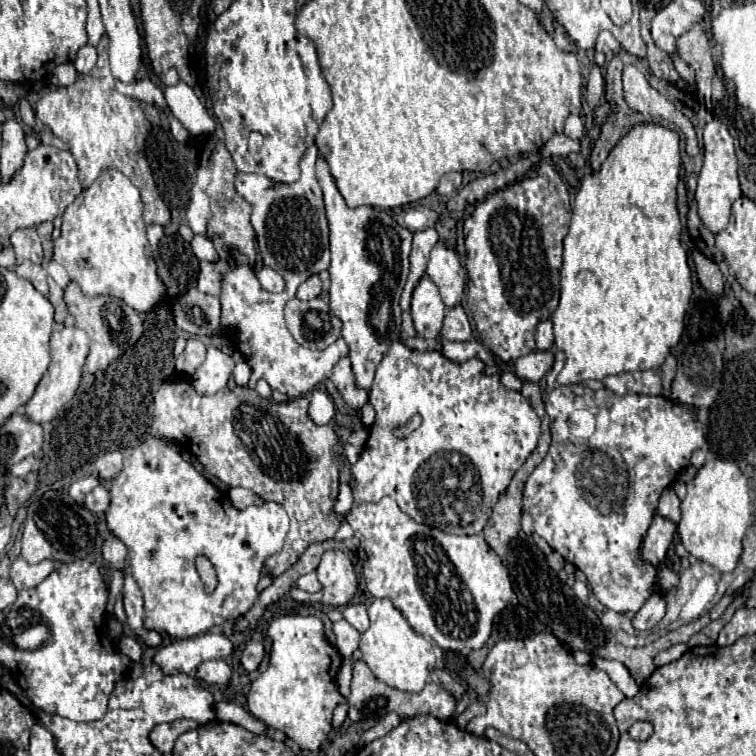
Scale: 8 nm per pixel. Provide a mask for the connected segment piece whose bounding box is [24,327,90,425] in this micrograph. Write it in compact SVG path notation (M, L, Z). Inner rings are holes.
M60 327L52 333L52 339L50 339L52 363L50 363L48 371L44 373L42 381L38 383L34 397L24 405L24 413L30 421L40 423L40 425L52 421L56 417L56 413L74 397L74 393L80 385L80 379L82 379L82 367L84 367L84 361L88 355L88 343L90 343L88 335L78 327Z

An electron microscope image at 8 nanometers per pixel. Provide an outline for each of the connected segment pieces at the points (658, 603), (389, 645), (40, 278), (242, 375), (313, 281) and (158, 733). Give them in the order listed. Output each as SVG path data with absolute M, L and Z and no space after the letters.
M654 593L644 605L642 609L634 615L632 625L636 631L650 631L652 627L656 627L660 623L660 619L666 613L666 601L662 593Z
M376 599L368 607L368 617L370 617L370 627L366 633L362 633L360 651L370 671L376 675L376 679L386 683L388 687L410 691L410 693L420 693L424 685L428 683L428 677L436 663L432 645L424 637L412 631L408 621L392 605L390 599Z
M24 261L22 265L16 265L16 275L28 279L42 295L48 295L48 283L46 283L46 269L42 265L34 265Z
M238 363L234 369L234 379L238 385L248 385L248 379L252 375L252 369L248 367L248 363Z
M312 275L308 281L304 281L300 287L298 287L298 293L296 297L302 299L302 301L308 301L308 299L316 299L322 291L322 283L320 283L320 277L318 275Z
M180 719L174 723L164 723L164 725L156 725L150 733L150 741L152 745L160 751L160 753L170 753L174 747L174 741L178 735L196 729L198 723L192 719Z

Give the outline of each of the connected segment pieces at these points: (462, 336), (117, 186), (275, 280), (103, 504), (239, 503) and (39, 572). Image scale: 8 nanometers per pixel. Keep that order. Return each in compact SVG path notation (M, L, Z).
M462 305L446 309L444 327L440 333L448 341L468 341L468 337L472 336L472 327Z
M104 171L92 187L82 191L62 215L62 235L54 241L54 259L62 263L84 295L114 295L132 309L146 313L160 301L164 285L156 275L152 247L142 221L140 187L120 171Z
M262 267L262 269L256 273L256 277L258 277L260 285L262 285L266 291L276 291L276 293L284 291L284 279L282 279L282 275L276 273L274 269Z
M104 485L94 487L94 489L86 495L84 505L86 505L92 513L104 513L104 511L108 509L108 505L110 505L110 493L108 493L108 489L106 489Z
M242 487L230 489L230 491L228 491L228 497L230 497L230 501L232 501L232 505L234 505L236 509L246 509L246 507L250 507L250 505L260 505L260 503L264 503L264 499L262 499L260 495L256 495L256 493L250 491L250 489L242 489Z
M18 557L12 567L10 567L10 579L14 583L14 587L20 589L30 589L36 587L38 583L42 583L50 573L54 571L54 563L52 561L42 561L38 565L30 565L28 561L24 561L22 557Z

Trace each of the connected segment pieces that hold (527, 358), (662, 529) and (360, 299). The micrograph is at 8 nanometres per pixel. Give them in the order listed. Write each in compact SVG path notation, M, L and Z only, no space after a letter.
M532 351L514 361L514 371L522 381L538 383L552 369L552 363L554 363L552 351Z
M656 513L652 525L642 541L642 557L652 565L664 563L666 551L674 539L674 533L676 533L676 523L662 517L660 513Z
M318 157L316 163L316 177L320 181L322 193L324 193L324 205L326 205L326 217L330 223L330 251L332 251L332 263L330 263L330 309L332 313L342 321L342 339L346 341L352 361L352 371L356 375L356 385L364 391L370 391L374 371L382 361L384 351L400 339L400 293L404 289L408 271L410 271L410 249L412 249L412 233L406 227L400 227L390 213L370 207L346 207L342 195L336 189L336 183L328 171L328 165L322 157Z

